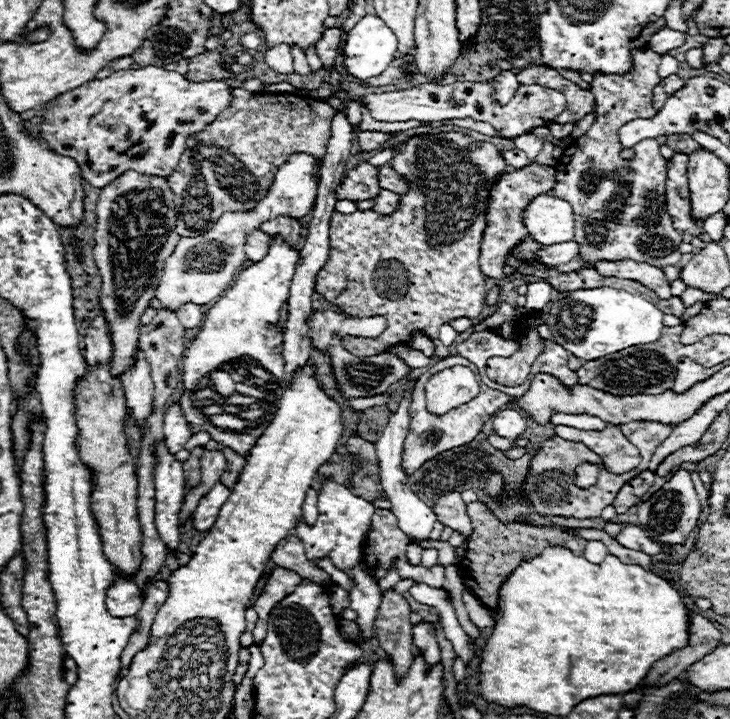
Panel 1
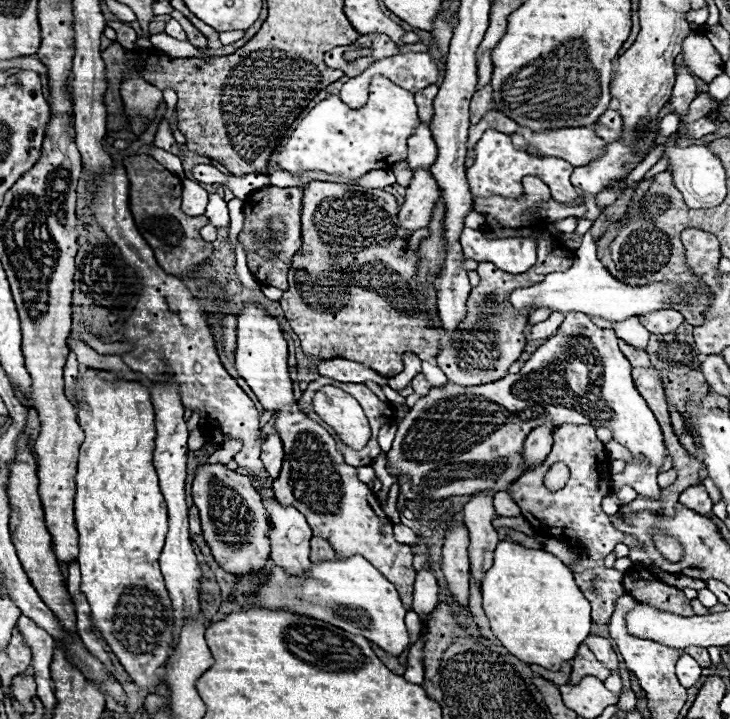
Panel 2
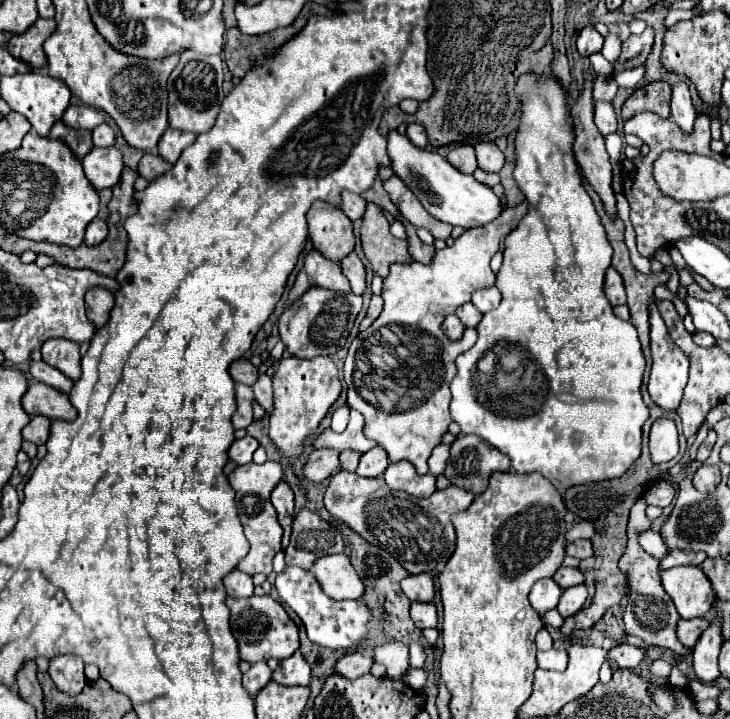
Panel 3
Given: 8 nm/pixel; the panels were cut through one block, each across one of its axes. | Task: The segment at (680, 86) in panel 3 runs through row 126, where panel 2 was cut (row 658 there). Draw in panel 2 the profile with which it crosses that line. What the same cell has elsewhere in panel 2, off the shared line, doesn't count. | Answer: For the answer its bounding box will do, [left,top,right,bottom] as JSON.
[676,656,702,688]

